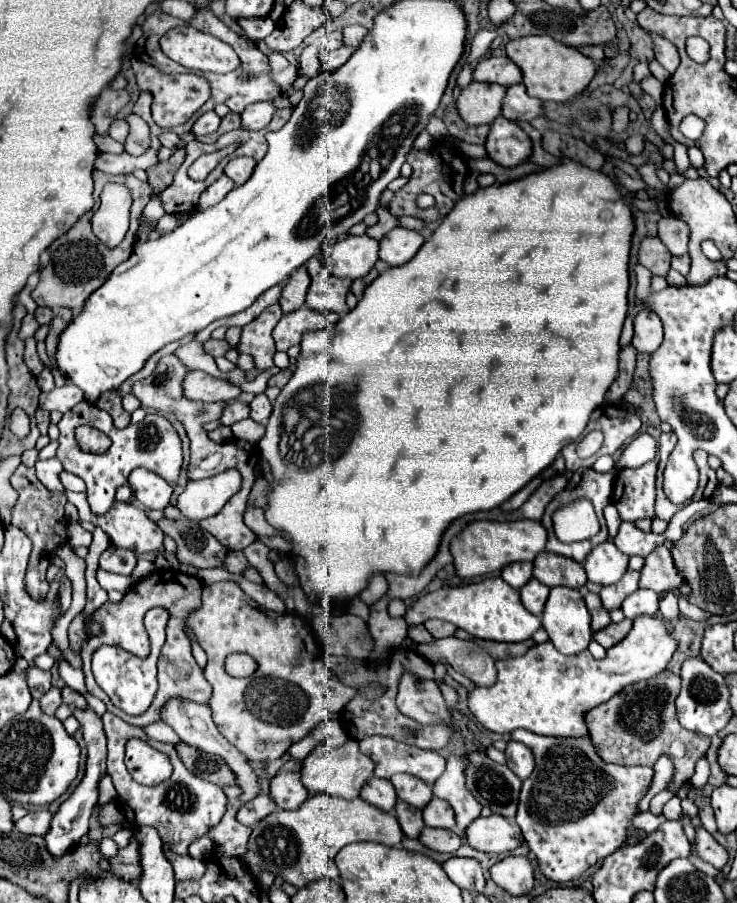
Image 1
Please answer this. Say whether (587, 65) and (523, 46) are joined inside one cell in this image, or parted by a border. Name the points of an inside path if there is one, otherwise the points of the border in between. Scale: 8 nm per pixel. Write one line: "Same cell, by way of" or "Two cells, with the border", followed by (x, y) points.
Same cell, by way of (553, 59)

